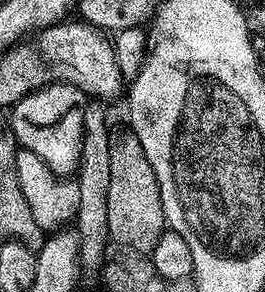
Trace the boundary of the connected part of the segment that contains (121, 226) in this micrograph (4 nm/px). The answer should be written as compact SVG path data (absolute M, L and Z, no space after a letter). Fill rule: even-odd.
M130 126L115 127L109 137L109 213L107 214L107 233L112 244L126 247L132 251L150 253L157 244L158 238L167 227L167 218L161 205L161 189L157 185L157 173L153 173L153 165L149 165L149 157L145 157L145 149L141 149L141 141L137 141L137 133L133 133Z

